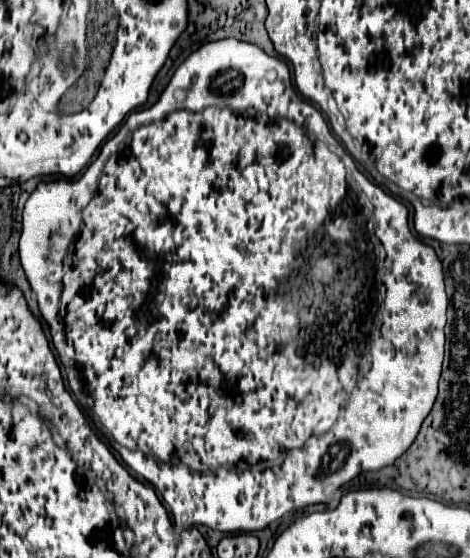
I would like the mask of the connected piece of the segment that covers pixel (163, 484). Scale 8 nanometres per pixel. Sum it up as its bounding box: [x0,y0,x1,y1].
[20,39,448,533]

